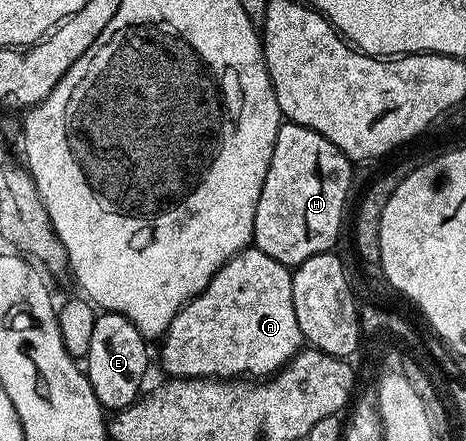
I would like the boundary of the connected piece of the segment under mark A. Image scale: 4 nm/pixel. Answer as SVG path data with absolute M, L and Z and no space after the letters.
M253 245L234 255L211 277L210 283L196 298L185 303L161 336L162 367L167 376L176 379L237 379L239 377L269 377L281 371L303 346L292 285L291 268L268 257Z

